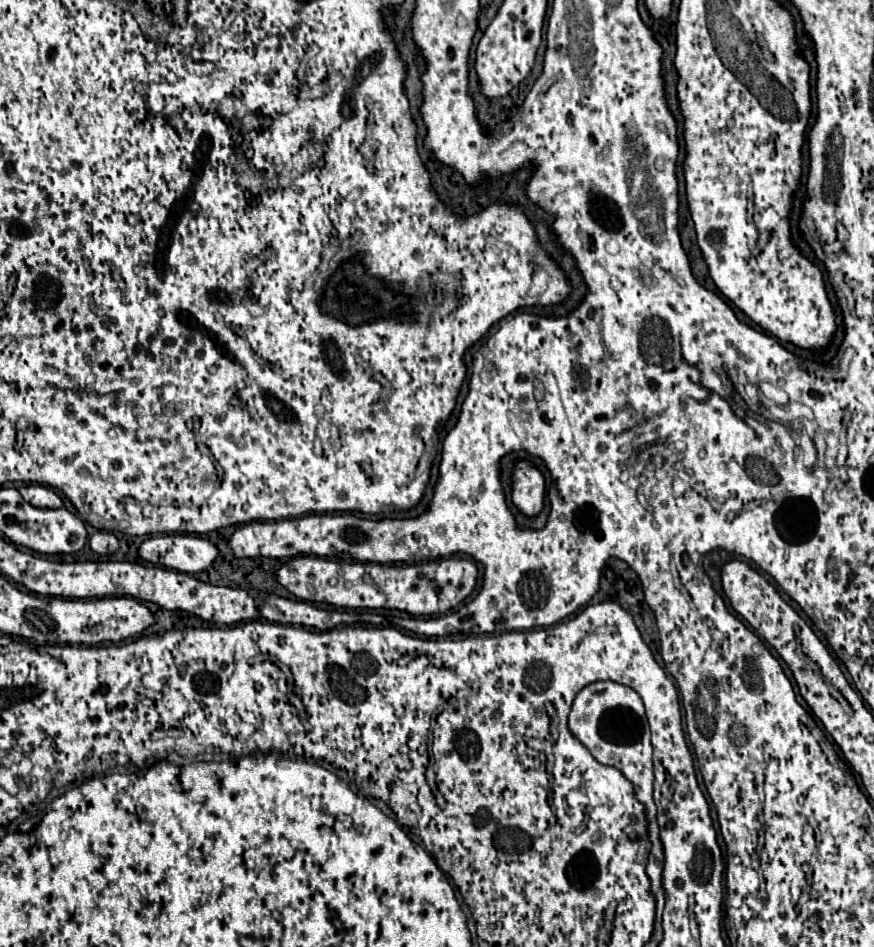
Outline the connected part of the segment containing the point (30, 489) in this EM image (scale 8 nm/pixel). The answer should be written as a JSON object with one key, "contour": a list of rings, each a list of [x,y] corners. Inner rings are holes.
{"contour":[[[36,483],[26,485],[20,489],[20,495],[34,507],[50,507],[50,509],[62,507],[62,499],[46,485],[36,485]]]}

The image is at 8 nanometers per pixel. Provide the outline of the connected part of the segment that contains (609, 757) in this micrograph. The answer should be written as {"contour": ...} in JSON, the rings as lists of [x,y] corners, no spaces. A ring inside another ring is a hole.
{"contour":[[[596,681],[586,685],[574,699],[568,727],[572,735],[592,753],[592,757],[602,763],[616,767],[634,787],[634,797],[646,807],[646,821],[648,821],[648,837],[652,843],[646,873],[650,877],[650,891],[654,899],[664,899],[662,891],[662,843],[658,839],[658,825],[656,825],[656,805],[652,801],[652,745],[650,745],[650,728],[644,705],[640,695],[620,683],[614,681]]]}

